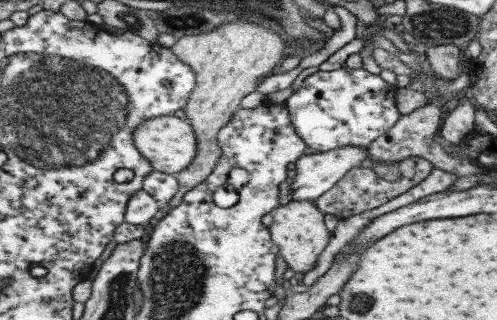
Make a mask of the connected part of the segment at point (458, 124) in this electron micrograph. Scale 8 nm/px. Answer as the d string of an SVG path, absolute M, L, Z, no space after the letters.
M466 97L455 101L455 103L455 108L446 111L442 126L438 131L438 135L449 145L459 144L464 139L464 136L476 127L473 123L475 106Z

